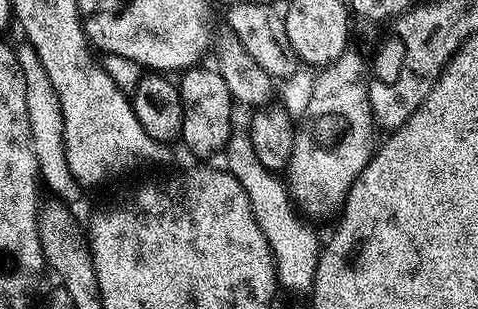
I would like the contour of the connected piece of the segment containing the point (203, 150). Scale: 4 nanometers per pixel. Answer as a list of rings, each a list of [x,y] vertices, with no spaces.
[[[198,65],[188,68],[180,76],[179,86],[181,88],[181,100],[183,101],[183,129],[181,130],[180,142],[185,142],[185,147],[194,155],[194,160],[209,161],[212,155],[217,155],[229,143],[229,134],[233,131],[233,110],[235,104],[231,93],[227,89],[227,81],[223,81],[221,72],[212,66]]]

